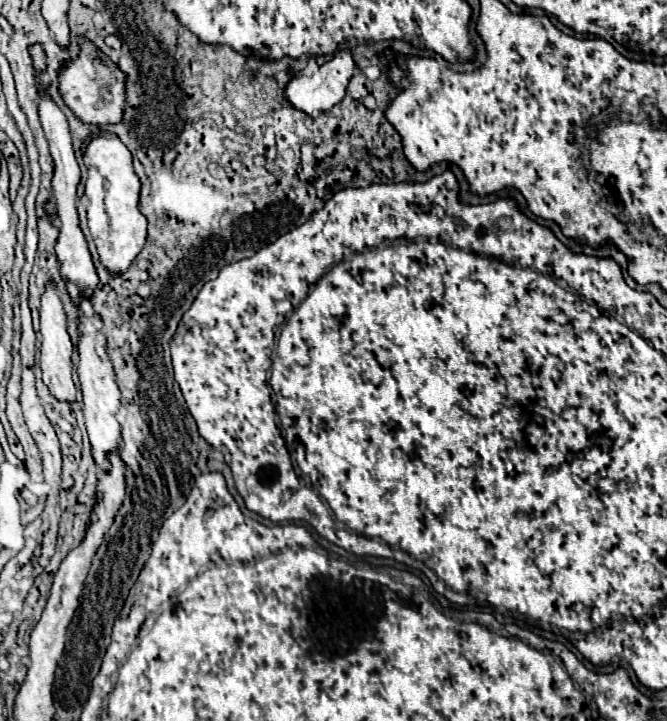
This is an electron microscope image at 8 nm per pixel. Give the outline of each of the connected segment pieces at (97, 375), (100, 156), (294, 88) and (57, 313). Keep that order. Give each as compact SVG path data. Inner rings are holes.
M96 314L82 316L78 322L78 330L80 330L78 376L80 376L80 384L82 384L82 394L84 394L84 416L86 416L90 444L92 444L92 458L94 458L98 470L108 472L108 468L110 468L108 454L112 454L112 452L120 454L120 448L122 448L120 422L116 420L116 414L120 410L120 390L114 382L114 378L116 378L114 368L112 368L112 362L104 348L106 340L102 334L100 318Z
M100 130L84 142L84 164L88 168L86 180L86 198L88 198L88 228L92 240L98 250L98 258L102 266L108 268L112 276L124 274L134 258L140 254L146 242L146 226L148 220L138 210L138 194L140 194L140 180L132 170L132 154L120 142L120 138L112 132Z
M340 50L332 60L322 64L318 72L292 78L286 86L286 100L306 116L318 116L328 112L336 104L336 92L344 92L348 86L348 74L356 64L348 50Z
M50 282L42 294L40 304L40 332L42 332L42 380L48 386L50 394L60 402L76 402L76 386L72 382L72 342L66 328L64 304L58 296L56 286Z

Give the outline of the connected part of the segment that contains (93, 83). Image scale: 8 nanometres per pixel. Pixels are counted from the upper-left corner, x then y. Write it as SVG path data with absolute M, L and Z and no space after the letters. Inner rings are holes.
M82 42L80 46L80 56L64 66L60 72L60 92L64 96L64 102L68 108L86 124L116 124L122 120L122 110L124 110L124 74L116 64L104 58L104 54L92 44L92 42Z

